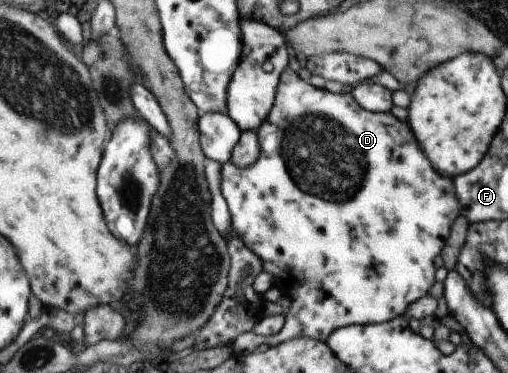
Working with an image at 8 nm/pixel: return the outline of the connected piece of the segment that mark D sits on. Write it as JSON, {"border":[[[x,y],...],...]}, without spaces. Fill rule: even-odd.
{"border":[[[291,69],[287,70],[287,74],[283,74],[283,82],[278,83],[279,98],[274,98],[275,110],[270,110],[271,118],[266,118],[263,126],[255,132],[261,147],[258,160],[245,168],[235,166],[229,161],[224,162],[220,168],[219,188],[230,214],[230,226],[234,228],[238,237],[242,238],[247,248],[262,259],[265,272],[272,274],[273,277],[291,276],[293,278],[295,294],[289,296],[291,304],[284,315],[285,324],[282,329],[277,334],[269,334],[269,336],[255,334],[252,331],[247,332],[245,336],[239,334],[235,342],[231,344],[232,353],[236,356],[251,354],[261,344],[272,347],[299,337],[325,343],[334,330],[344,326],[382,323],[403,316],[408,306],[418,301],[421,296],[425,296],[433,284],[433,258],[443,248],[445,238],[449,234],[449,226],[461,210],[457,195],[453,194],[451,180],[439,176],[431,168],[431,164],[427,166],[427,158],[419,150],[415,137],[406,122],[397,119],[390,111],[376,113],[365,110],[359,106],[350,92],[331,93],[324,88],[313,87],[301,80]]]}

